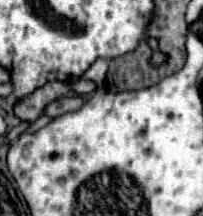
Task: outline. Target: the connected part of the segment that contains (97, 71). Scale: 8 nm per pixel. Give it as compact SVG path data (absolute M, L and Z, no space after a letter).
M98 58L86 72L84 72L84 78L88 80L94 80L98 86L104 84L104 78L106 78L106 70L108 70L108 62L104 58Z

